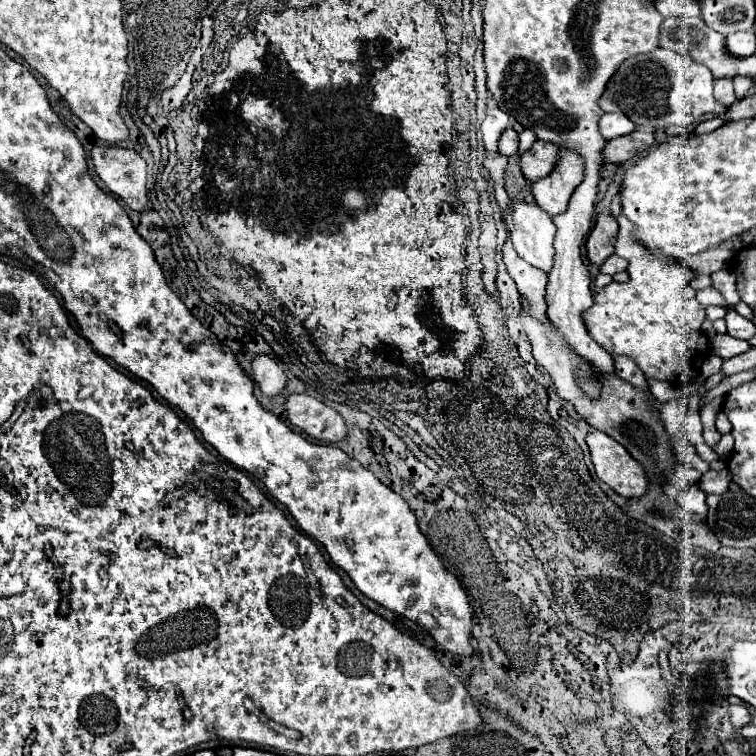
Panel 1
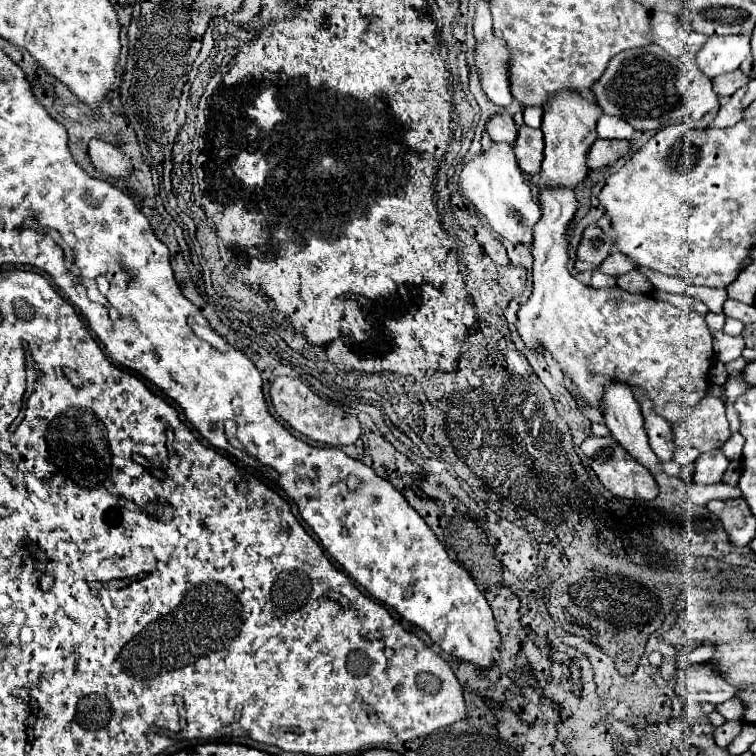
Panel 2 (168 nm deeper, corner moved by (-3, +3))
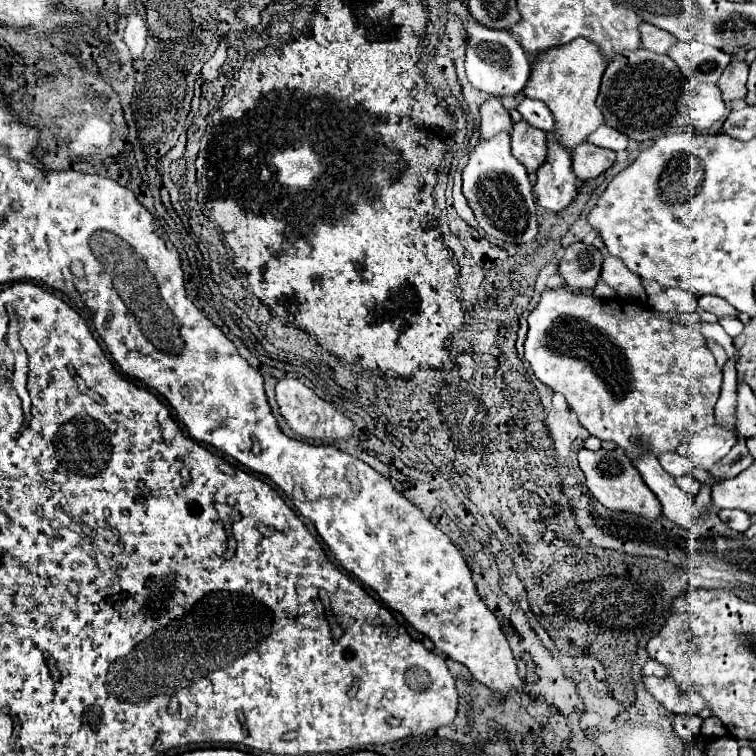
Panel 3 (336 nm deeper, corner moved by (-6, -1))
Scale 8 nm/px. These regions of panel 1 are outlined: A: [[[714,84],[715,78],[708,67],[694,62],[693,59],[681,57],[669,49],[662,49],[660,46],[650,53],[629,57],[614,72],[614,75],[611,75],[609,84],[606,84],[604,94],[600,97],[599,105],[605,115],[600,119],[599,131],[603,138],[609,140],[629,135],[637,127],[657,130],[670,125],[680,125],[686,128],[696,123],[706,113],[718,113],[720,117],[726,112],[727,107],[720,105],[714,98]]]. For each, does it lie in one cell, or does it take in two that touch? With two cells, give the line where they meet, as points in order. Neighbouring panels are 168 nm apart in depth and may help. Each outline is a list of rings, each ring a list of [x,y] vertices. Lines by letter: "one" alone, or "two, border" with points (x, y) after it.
A: two, border (605, 112), (620, 111), (638, 126)

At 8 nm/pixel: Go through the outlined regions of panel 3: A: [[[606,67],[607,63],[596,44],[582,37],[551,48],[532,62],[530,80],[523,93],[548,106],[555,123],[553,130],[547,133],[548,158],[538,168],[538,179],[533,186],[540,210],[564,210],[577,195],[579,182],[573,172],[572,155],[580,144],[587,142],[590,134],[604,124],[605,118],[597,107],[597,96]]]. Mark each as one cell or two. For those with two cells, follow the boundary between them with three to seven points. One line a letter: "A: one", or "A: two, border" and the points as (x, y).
A: two, border (552, 131), (554, 139), (571, 155)

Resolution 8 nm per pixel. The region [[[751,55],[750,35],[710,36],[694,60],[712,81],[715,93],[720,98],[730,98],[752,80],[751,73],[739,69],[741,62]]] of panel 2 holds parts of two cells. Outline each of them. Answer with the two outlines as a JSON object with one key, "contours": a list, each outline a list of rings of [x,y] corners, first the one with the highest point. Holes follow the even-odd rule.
{"contours":[[[[750,35],[710,36],[694,60],[701,72],[713,81],[720,74],[739,69],[741,62],[751,55]]],[[[737,69],[713,78],[712,87],[720,98],[730,98],[734,92],[749,84],[750,80],[752,80],[751,73]]]]}

